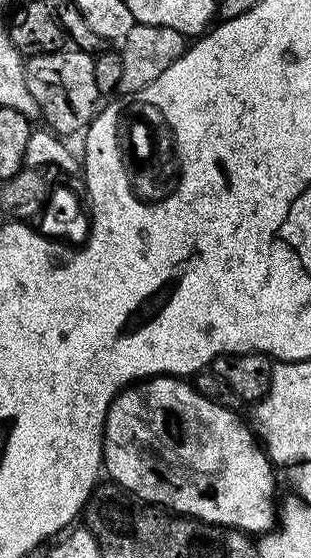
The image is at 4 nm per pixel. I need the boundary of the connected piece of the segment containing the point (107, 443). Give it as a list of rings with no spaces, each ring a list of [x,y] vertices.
[[[155,375],[152,379],[130,385],[113,398],[109,412],[105,418],[105,429],[101,441],[103,452],[103,471],[106,476],[117,486],[122,487],[130,495],[140,499],[143,503],[152,503],[154,507],[163,507],[174,515],[188,515],[190,519],[199,519],[203,523],[214,523],[220,527],[234,527],[246,533],[265,533],[274,526],[275,505],[273,509],[273,470],[274,464],[265,454],[260,442],[255,438],[250,424],[240,419],[237,411],[227,409],[207,397],[203,397],[192,382],[172,375]]]

